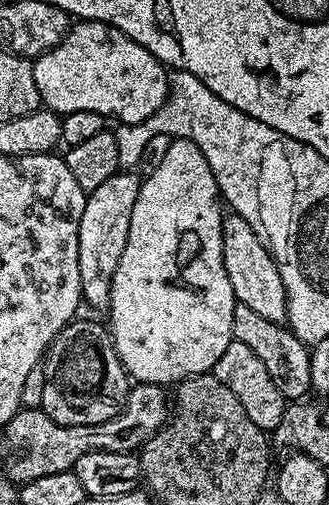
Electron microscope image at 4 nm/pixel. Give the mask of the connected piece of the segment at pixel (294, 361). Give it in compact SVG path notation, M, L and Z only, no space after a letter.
M237 304L233 312L233 340L247 343L259 359L263 359L263 367L271 374L275 387L285 396L286 402L296 403L310 396L313 384L311 383L311 353L293 330L282 322L263 319L263 315L255 315L251 307Z

